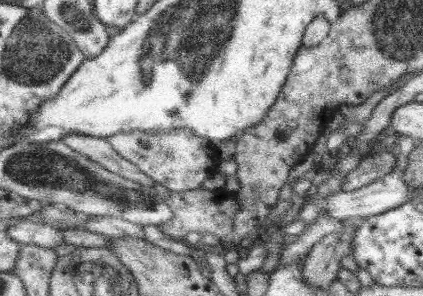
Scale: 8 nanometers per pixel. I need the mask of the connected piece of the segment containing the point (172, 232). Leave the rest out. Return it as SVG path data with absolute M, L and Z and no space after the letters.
M202 188L182 191L182 192L170 192L170 197L167 199L170 208L173 210L174 216L169 224L159 225L159 229L163 232L165 237L171 237L175 240L184 241L185 235L195 231L203 235L204 241L216 242L220 237L226 236L229 239L233 234L233 222L237 211L241 209L239 206L238 198L235 192L227 192L223 189L216 190L203 190Z

